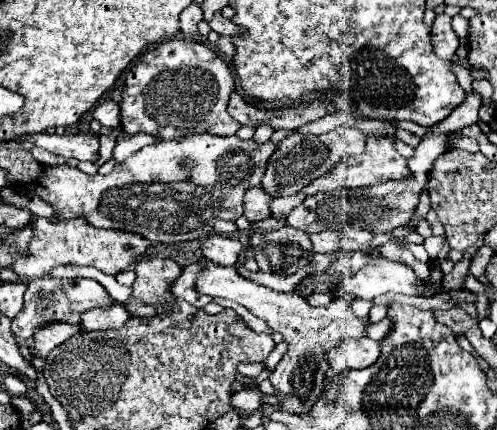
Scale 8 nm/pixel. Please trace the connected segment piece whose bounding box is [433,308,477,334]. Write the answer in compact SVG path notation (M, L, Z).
M451 308L451 310L433 310L433 316L437 322L449 326L455 334L459 330L471 328L473 324L477 326L477 318L471 318L463 308Z

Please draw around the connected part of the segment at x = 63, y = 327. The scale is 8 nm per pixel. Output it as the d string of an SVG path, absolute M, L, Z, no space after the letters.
M53 323L39 328L39 332L35 332L35 336L33 336L35 344L30 353L39 358L45 358L51 352L51 348L63 344L65 340L69 340L73 336L73 332L77 334L79 330L81 330L79 326L67 323Z

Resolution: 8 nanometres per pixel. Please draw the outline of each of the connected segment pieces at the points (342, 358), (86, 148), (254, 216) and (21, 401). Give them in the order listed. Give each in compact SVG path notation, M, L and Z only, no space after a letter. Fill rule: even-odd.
M371 338L345 340L327 352L327 362L331 373L340 374L353 368L367 368L379 358L381 344Z
M91 132L85 134L33 134L25 136L39 148L49 150L63 158L75 158L79 162L95 162L99 158L99 138Z
M259 186L247 190L247 194L245 194L245 216L249 220L265 220L271 214L271 210L269 210L271 200L273 198L265 190L261 190Z
M11 396L11 404L19 414L29 414L33 410L33 402L27 396Z

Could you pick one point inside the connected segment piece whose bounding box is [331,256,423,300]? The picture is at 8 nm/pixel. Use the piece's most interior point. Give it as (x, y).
(380, 276)

